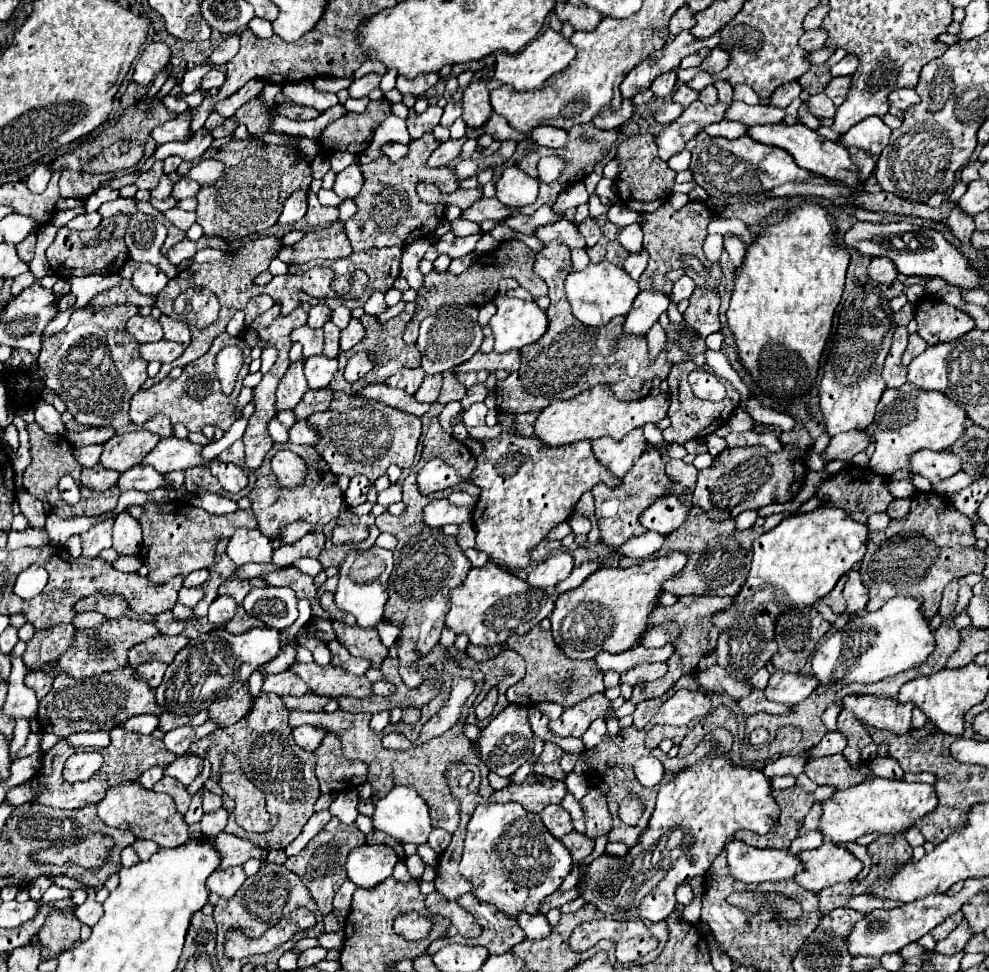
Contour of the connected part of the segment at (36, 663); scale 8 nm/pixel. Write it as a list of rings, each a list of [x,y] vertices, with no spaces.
[[[62,624],[62,626],[54,626],[52,630],[38,630],[34,632],[32,640],[28,642],[26,654],[22,656],[24,664],[30,666],[32,670],[46,666],[54,660],[58,660],[58,656],[62,654],[62,650],[66,650],[74,638],[76,628],[72,624]]]

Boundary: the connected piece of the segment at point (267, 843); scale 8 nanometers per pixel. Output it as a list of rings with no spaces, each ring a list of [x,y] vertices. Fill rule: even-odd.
[[[262,692],[256,698],[254,708],[250,710],[250,714],[246,718],[242,718],[234,726],[220,728],[214,734],[208,734],[208,736],[204,736],[204,738],[190,744],[192,754],[202,758],[202,752],[206,752],[206,760],[210,760],[212,774],[210,774],[210,778],[204,786],[224,798],[224,806],[230,812],[224,832],[242,836],[242,838],[254,842],[256,846],[262,846],[262,848],[268,848],[268,850],[284,850],[302,832],[304,824],[314,814],[316,800],[320,798],[318,780],[316,780],[316,774],[314,774],[314,754],[298,748],[298,744],[294,742],[290,730],[292,730],[292,726],[288,724],[286,706],[282,704],[282,698],[276,696],[276,694]],[[222,750],[238,752],[244,774],[266,794],[266,810],[270,814],[278,814],[278,818],[280,818],[272,832],[252,834],[252,832],[246,832],[236,824],[236,820],[234,820],[234,800],[228,798],[228,795],[220,790],[220,786],[216,782],[216,776],[218,776],[218,770],[220,770],[220,752]]]

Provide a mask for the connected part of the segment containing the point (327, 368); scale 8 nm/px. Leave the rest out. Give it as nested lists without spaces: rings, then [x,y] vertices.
[[[310,356],[304,362],[304,374],[312,390],[326,388],[338,370],[338,362],[326,356]]]

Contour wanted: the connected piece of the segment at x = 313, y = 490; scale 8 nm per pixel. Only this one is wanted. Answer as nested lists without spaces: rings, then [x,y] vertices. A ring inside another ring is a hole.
[[[286,442],[286,444],[274,444],[274,452],[270,450],[266,454],[264,464],[256,470],[256,478],[258,478],[256,486],[248,494],[248,498],[252,500],[252,510],[254,510],[256,518],[258,518],[258,530],[264,536],[272,536],[274,538],[280,528],[284,528],[286,524],[290,524],[294,520],[302,519],[311,524],[324,526],[324,524],[334,522],[338,518],[340,506],[344,504],[344,496],[342,496],[342,490],[336,484],[336,476],[330,472],[330,468],[322,460],[322,456],[318,456],[312,446],[290,444],[290,442]],[[278,450],[290,450],[290,452],[298,454],[306,462],[306,466],[308,466],[308,474],[306,474],[304,482],[298,484],[296,488],[282,488],[278,484],[278,478],[272,472],[270,460],[272,460],[272,456]]]

